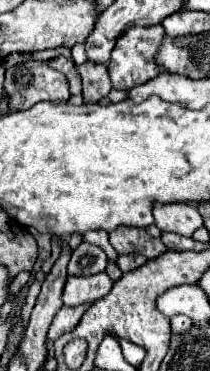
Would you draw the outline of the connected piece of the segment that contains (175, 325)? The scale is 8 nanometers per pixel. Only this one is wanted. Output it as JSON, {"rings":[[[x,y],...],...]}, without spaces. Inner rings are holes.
{"rings":[[[177,314],[177,316],[171,318],[171,332],[173,332],[173,334],[183,334],[183,332],[187,332],[191,326],[193,326],[193,322],[191,322],[189,318],[181,316],[181,314]]]}

